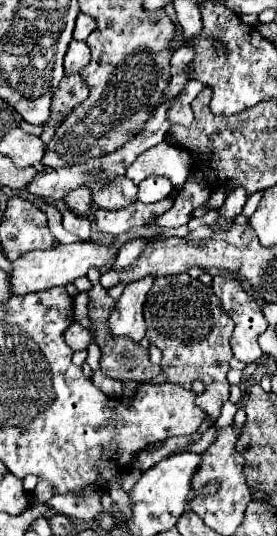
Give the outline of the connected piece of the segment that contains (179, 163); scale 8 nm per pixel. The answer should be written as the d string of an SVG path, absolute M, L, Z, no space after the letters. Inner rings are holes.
M161 142L139 154L139 158L127 168L125 176L139 184L147 176L161 174L167 176L173 186L182 186L192 169L193 160L189 152L175 148L175 144Z

